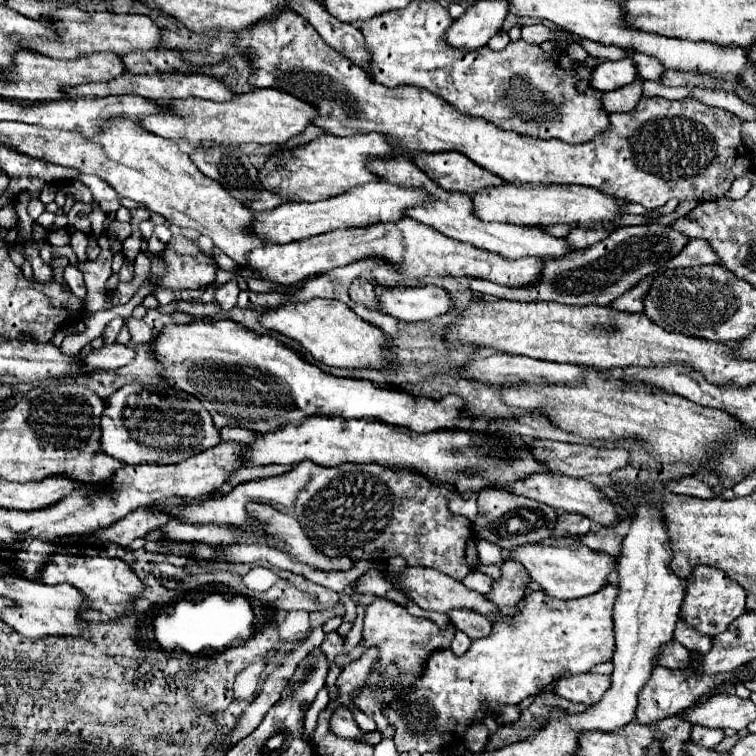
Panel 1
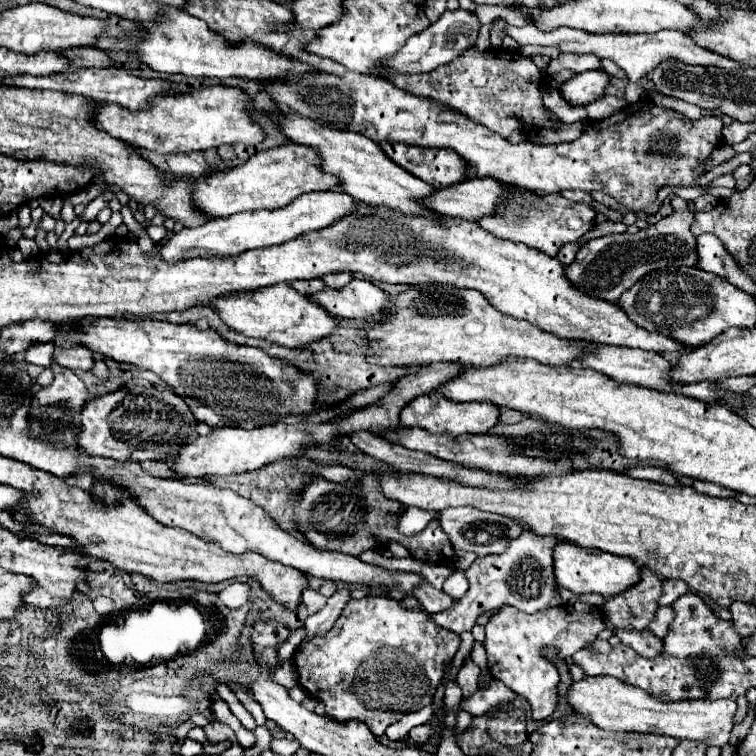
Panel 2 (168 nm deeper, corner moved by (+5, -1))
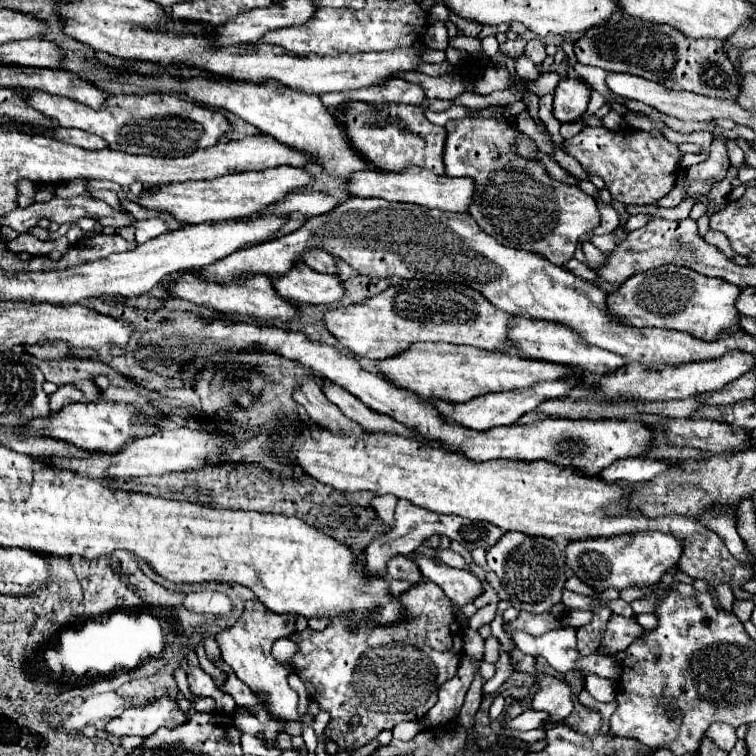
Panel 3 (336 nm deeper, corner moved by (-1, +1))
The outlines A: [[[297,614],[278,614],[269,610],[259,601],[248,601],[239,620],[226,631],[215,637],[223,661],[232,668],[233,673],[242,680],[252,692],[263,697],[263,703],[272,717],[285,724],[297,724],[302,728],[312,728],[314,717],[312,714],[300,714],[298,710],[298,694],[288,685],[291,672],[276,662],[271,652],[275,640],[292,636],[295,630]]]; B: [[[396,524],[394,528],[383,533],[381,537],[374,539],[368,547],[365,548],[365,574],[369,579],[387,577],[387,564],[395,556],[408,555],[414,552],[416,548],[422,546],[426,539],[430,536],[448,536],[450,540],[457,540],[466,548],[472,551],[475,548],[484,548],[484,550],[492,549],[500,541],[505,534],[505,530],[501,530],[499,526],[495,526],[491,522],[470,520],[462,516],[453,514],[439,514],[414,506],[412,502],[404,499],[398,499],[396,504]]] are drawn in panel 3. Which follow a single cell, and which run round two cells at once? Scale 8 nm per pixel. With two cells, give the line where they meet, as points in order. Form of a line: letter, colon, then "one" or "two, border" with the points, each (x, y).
A: one
B: one

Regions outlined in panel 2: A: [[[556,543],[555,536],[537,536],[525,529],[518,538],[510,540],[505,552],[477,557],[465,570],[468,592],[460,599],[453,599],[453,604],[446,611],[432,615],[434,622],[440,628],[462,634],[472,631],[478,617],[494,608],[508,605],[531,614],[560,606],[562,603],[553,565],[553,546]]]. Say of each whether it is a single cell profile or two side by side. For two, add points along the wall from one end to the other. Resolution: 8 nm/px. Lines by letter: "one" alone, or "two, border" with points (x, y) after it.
A: one

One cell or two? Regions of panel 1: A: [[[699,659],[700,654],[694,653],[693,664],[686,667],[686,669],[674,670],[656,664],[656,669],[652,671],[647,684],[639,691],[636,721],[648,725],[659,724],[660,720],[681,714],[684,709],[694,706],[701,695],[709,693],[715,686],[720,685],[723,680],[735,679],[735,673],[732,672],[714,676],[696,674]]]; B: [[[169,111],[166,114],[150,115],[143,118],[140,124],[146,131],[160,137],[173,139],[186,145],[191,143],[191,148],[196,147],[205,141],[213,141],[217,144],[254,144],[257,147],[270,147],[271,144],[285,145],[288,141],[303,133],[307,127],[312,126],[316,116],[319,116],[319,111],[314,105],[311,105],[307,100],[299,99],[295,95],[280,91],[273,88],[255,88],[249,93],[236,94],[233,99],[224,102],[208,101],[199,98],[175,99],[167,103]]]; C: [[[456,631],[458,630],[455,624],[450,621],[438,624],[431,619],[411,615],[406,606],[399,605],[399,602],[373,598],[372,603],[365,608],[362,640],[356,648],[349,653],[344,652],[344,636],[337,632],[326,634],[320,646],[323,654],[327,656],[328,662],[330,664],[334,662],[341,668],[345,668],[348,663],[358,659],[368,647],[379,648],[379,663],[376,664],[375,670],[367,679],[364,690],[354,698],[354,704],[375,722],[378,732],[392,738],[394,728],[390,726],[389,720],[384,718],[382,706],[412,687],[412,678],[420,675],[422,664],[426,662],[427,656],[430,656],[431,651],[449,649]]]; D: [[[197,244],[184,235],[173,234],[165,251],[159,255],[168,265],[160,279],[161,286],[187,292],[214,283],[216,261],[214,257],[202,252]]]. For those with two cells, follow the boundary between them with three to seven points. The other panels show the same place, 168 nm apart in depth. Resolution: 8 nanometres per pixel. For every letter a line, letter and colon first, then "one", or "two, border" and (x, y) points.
A: one
B: one
C: one
D: one

